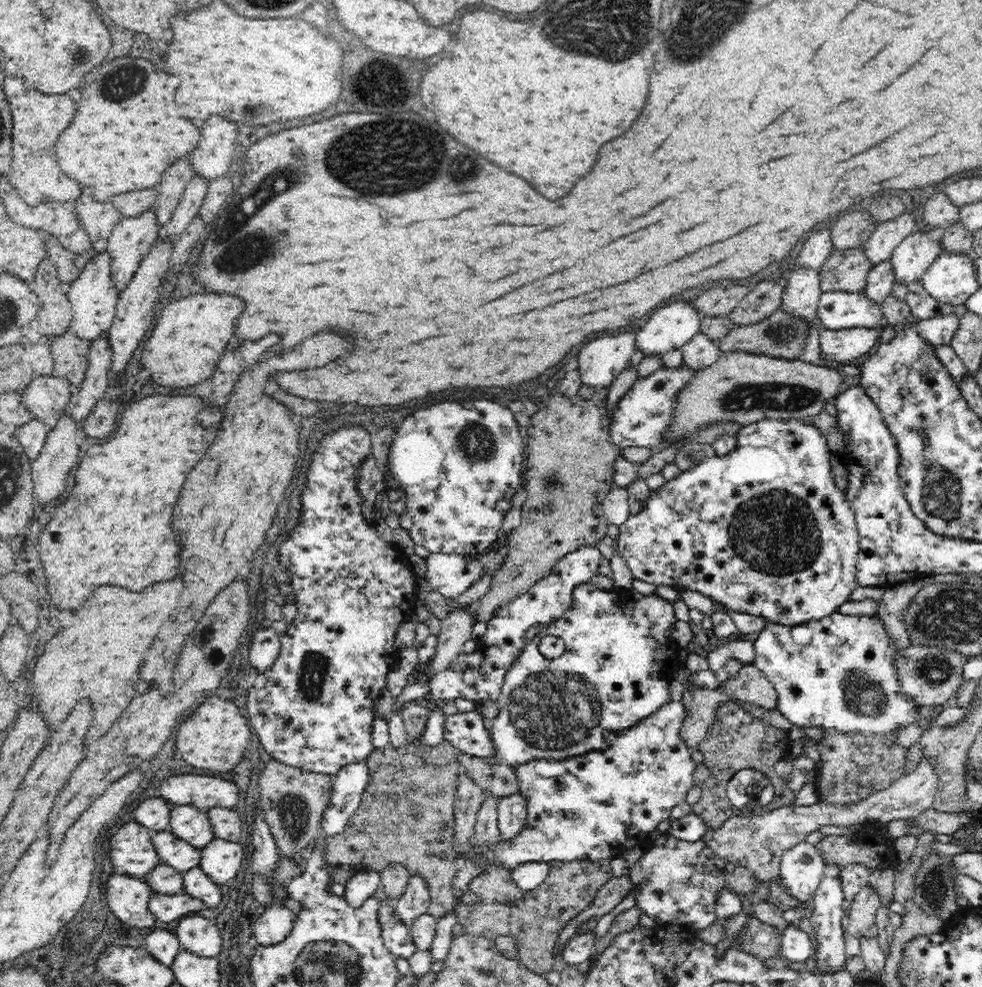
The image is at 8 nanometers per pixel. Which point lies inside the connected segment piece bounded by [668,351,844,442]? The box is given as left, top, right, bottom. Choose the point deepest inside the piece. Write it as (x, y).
(745, 388)

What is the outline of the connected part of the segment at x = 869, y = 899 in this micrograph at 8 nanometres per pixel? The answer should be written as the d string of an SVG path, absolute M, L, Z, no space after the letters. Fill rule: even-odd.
M870 886L864 887L851 901L852 906L844 925L845 932L859 940L867 936L871 926L874 926L876 914L882 907L879 896Z

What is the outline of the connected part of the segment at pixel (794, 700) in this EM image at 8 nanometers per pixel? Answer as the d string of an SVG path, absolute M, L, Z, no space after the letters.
M838 612L825 616L823 619L814 619L808 622L798 623L797 625L786 626L782 623L768 623L761 632L758 632L757 640L754 640L754 658L752 664L756 665L766 678L774 685L779 696L779 712L783 714L794 725L815 725L826 728L837 728L838 730L864 730L880 731L892 730L894 726L905 727L907 724L919 724L924 730L933 725L933 714L935 709L912 707L912 703L906 701L904 693L900 691L896 675L894 675L894 665L892 665L892 652L896 648L884 634L883 625L876 623L874 619L868 619L866 616L855 617L854 615L841 615Z

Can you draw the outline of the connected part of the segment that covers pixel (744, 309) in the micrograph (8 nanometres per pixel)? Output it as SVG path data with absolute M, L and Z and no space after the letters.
M758 282L741 303L730 312L729 317L737 325L750 325L760 322L767 315L782 308L785 285L776 282Z

